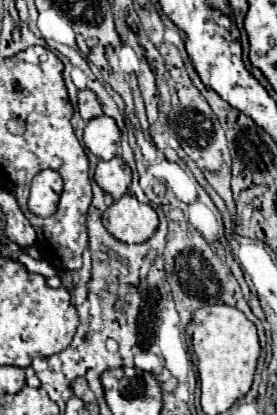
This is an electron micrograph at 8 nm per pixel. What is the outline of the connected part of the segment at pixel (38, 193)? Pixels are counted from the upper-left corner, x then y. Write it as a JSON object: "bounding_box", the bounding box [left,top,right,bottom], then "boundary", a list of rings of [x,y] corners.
{"bounding_box":[29,169,63,217],"boundary":[[[45,169],[35,175],[29,195],[29,211],[37,217],[49,217],[57,211],[57,203],[63,191],[63,179],[53,169]]]}

